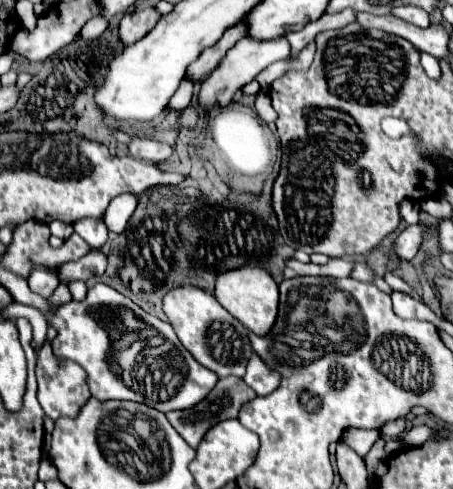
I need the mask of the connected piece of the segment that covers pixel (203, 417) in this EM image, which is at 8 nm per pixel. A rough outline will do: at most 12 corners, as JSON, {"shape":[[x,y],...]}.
{"shape":[[221,378],[203,402],[169,412],[191,448],[257,396],[241,378]]}

